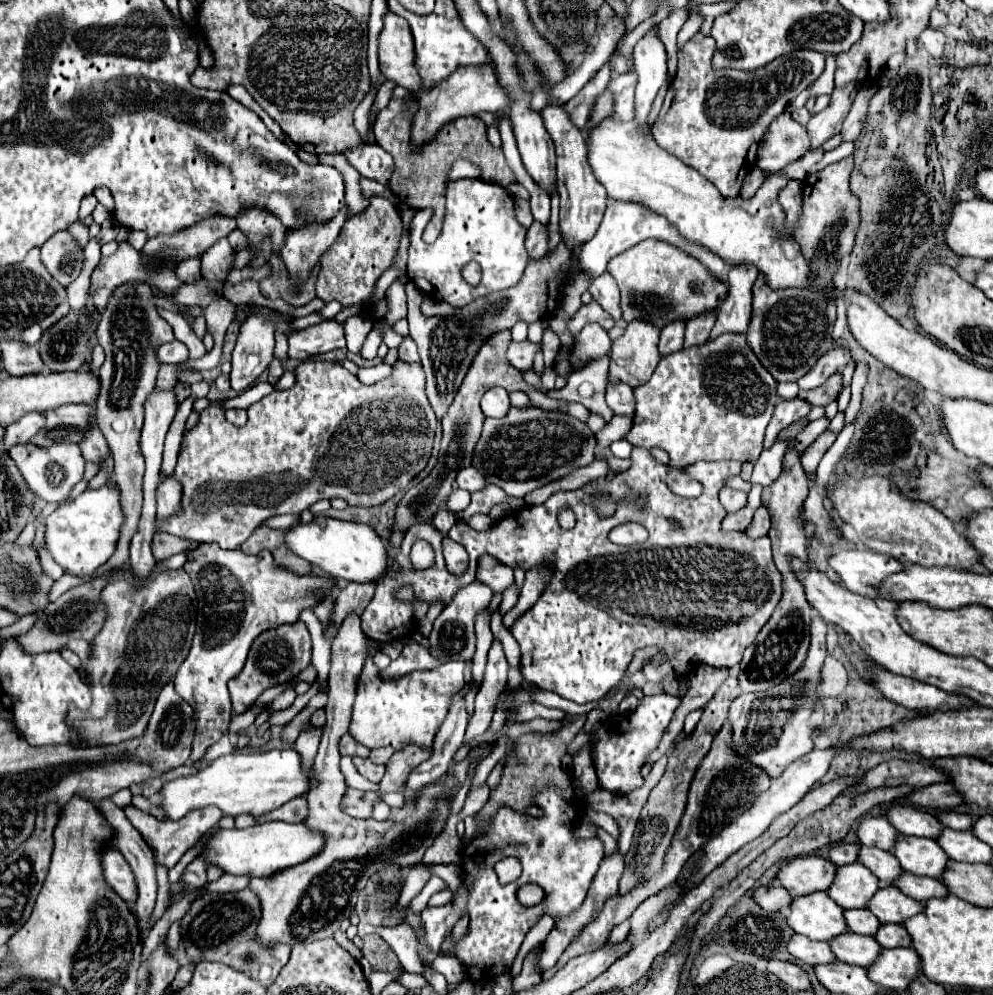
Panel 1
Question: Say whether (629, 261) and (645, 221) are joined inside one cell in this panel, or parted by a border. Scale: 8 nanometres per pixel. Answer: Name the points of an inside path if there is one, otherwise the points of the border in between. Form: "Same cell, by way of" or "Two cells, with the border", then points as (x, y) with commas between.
Two cells, with the border (607, 272), (609, 261), (613, 257), (628, 251), (631, 247), (645, 239), (660, 239), (661, 241), (675, 244), (679, 249), (696, 257), (711, 273)

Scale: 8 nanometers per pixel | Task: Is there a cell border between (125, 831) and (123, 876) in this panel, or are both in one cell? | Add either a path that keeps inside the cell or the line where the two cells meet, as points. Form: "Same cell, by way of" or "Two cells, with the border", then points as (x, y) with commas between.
Two cells, with the border (112, 846), (121, 852), (121, 855), (125, 857), (127, 863), (129, 863), (134, 871), (138, 887), (138, 899), (132, 906)

